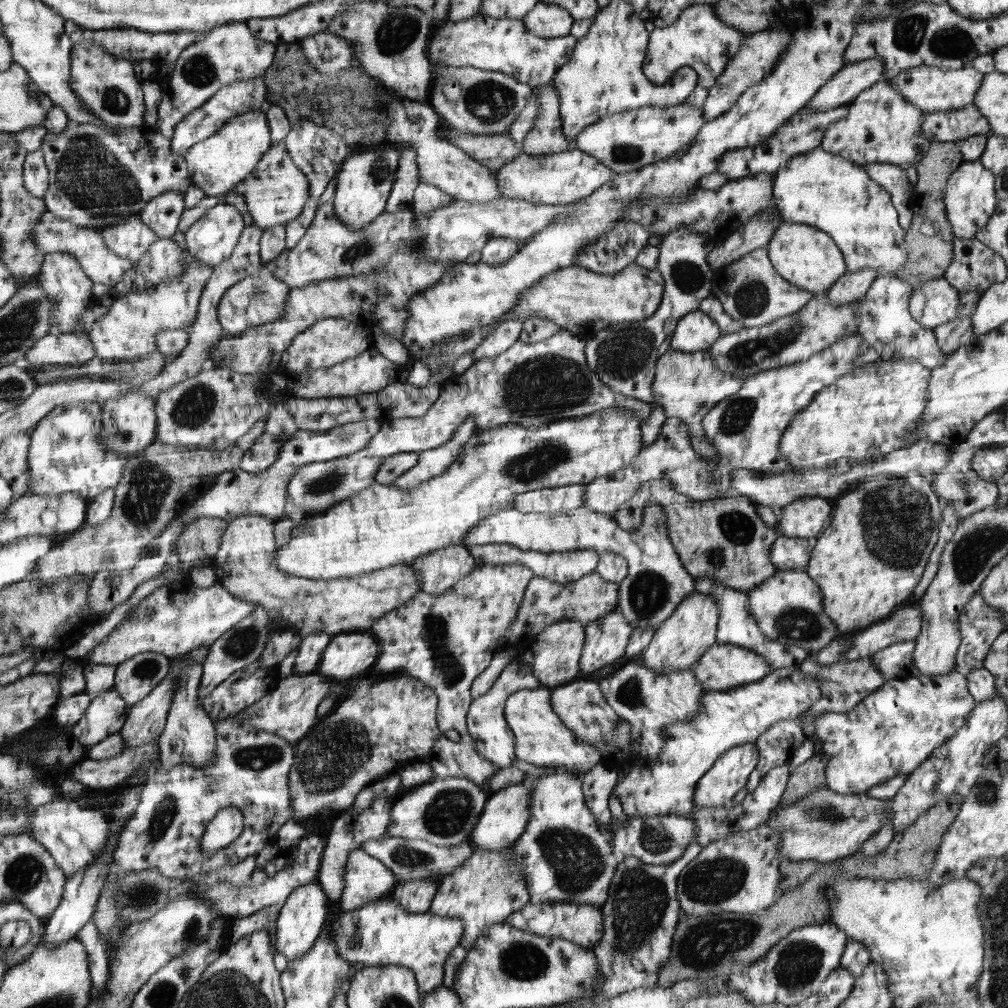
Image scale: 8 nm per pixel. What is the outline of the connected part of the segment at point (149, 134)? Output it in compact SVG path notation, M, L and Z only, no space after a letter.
M72 122L69 124L69 128L65 129L65 132L54 134L49 133L46 140L41 144L41 149L45 155L45 163L48 164L49 170L49 190L45 194L43 201L48 211L54 214L58 219L62 221L71 222L72 225L77 227L102 230L112 225L122 223L125 219L132 216L139 216L145 206L156 198L160 194L169 190L179 190L185 194L187 188L192 184L192 175L189 173L188 163L182 155L174 154L172 150L172 138L168 138L166 135L161 135L158 131L148 130L144 126L116 126L113 128L100 128L95 124L77 124Z

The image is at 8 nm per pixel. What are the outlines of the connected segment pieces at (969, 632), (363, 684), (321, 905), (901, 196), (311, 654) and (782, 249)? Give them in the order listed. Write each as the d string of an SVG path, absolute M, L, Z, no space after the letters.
M975 592L960 610L961 646L955 666L963 673L982 667L996 638L1007 628L1003 612L995 609L984 597Z
M362 673L359 675L359 679L356 679L350 686L349 691L337 701L336 706L330 711L328 716L325 716L322 720L319 720L316 725L310 729L309 733L306 733L300 741L294 743L295 760L294 765L291 767L289 773L289 787L290 787L290 799L291 807L293 808L293 821L303 823L304 820L312 818L315 814L320 814L320 811L334 810L337 813L342 812L344 809L351 808L358 792L372 784L374 780L378 780L380 776L389 776L394 772L401 771L401 769L412 764L413 762L422 761L424 758L430 756L433 750L433 746L436 744L436 740L441 736L441 729L437 725L437 708L438 701L440 699L437 694L419 678L414 678L412 675L399 675L390 679L382 679L372 673Z
M310 882L293 888L286 900L282 902L277 918L275 948L278 953L291 961L299 959L312 949L314 941L317 940L326 924L329 905L328 895L318 882Z
M879 163L866 164L863 168L868 177L890 193L894 209L898 213L898 225L907 231L913 217L910 198L914 192L914 184L906 177L905 170L892 164Z
M326 631L307 634L298 650L292 675L314 674L331 641L332 636Z
M784 221L774 231L766 247L776 272L788 282L814 295L824 293L846 273L842 251L825 232L814 226Z

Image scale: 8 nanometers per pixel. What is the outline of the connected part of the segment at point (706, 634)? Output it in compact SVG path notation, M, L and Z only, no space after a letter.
M694 591L687 596L673 612L673 616L659 626L653 640L643 651L640 658L646 668L655 672L674 672L675 670L692 670L693 666L716 643L718 624L718 605L707 594Z

